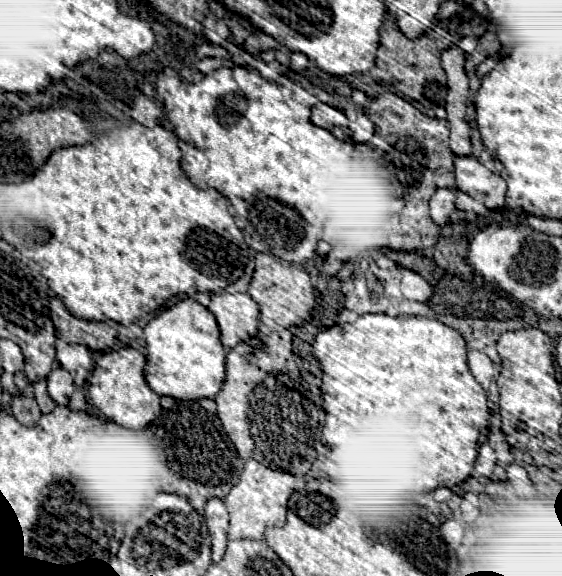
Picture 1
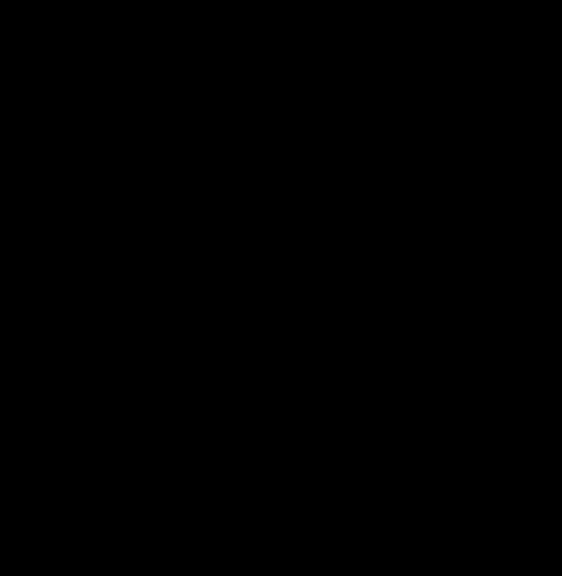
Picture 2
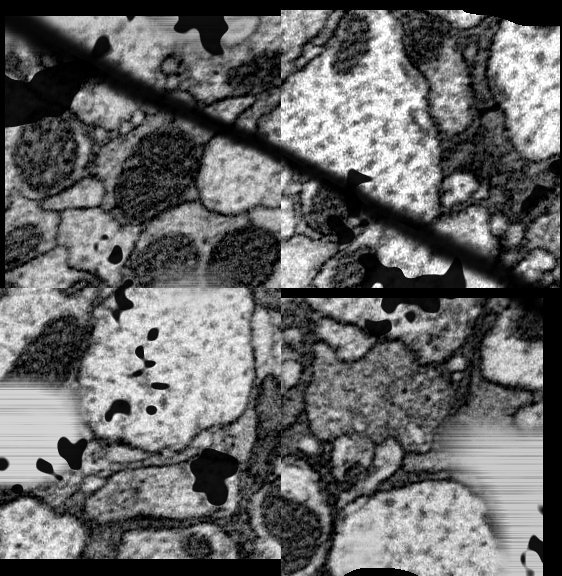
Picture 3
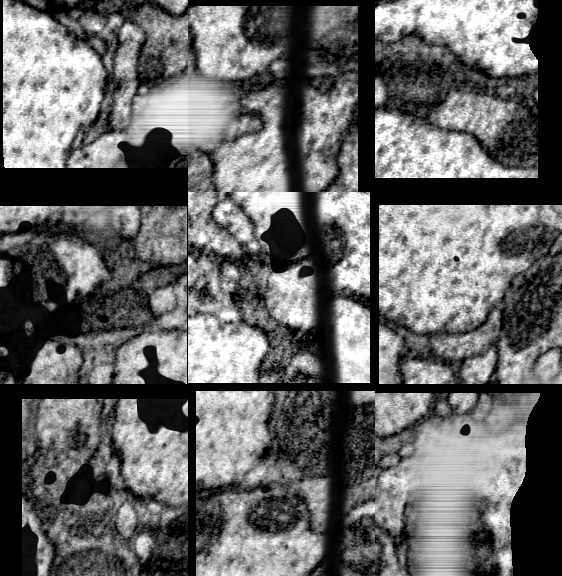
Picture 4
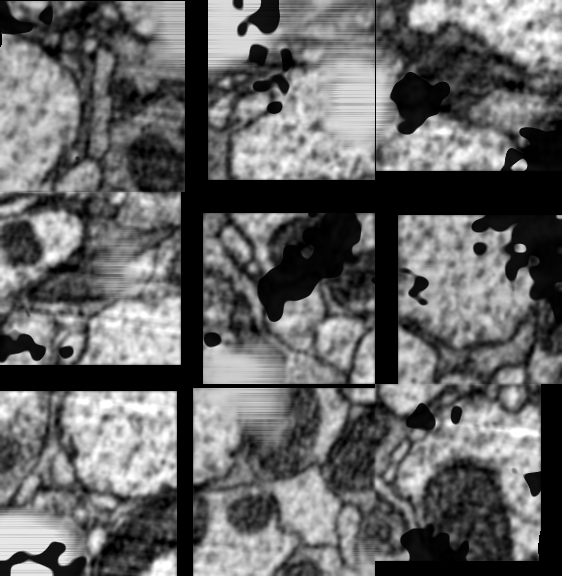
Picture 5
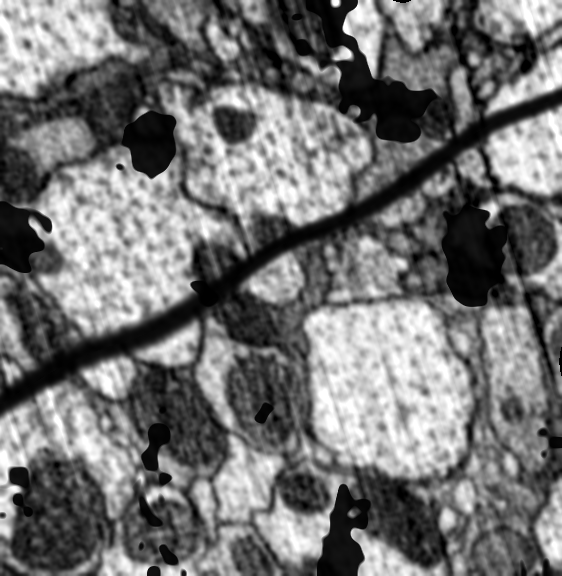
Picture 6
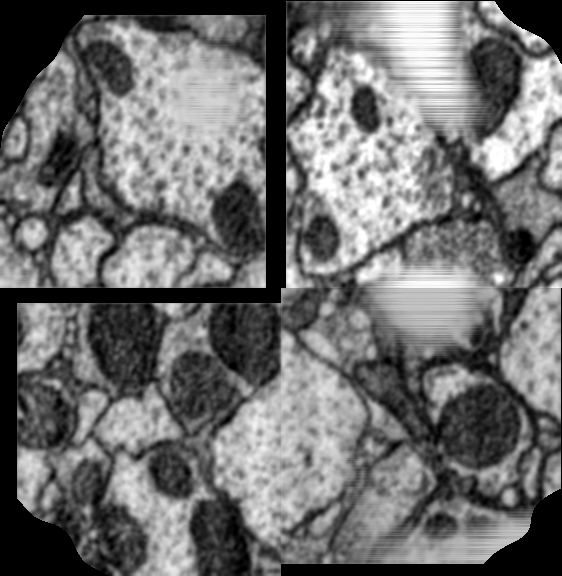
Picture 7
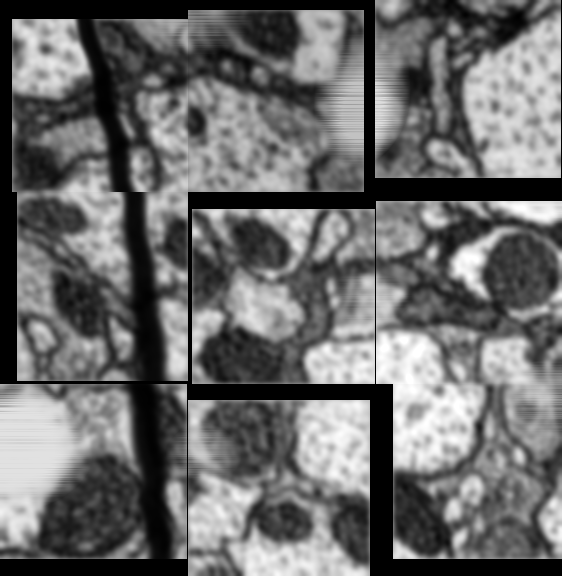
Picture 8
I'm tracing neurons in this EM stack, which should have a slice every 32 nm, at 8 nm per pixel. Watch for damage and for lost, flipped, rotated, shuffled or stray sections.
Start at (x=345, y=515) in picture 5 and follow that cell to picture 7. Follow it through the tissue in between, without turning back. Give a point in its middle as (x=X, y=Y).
(x=91, y=403)

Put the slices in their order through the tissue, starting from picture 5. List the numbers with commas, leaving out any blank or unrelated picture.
5, 1, 4, 6, 8, 3, 7

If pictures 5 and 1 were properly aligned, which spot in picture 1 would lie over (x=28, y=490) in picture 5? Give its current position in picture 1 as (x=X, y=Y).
(x=522, y=483)

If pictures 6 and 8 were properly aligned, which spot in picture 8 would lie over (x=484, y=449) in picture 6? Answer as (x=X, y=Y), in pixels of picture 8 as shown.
(x=495, y=445)

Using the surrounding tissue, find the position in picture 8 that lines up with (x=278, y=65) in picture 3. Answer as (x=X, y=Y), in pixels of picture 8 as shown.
(x=73, y=292)

